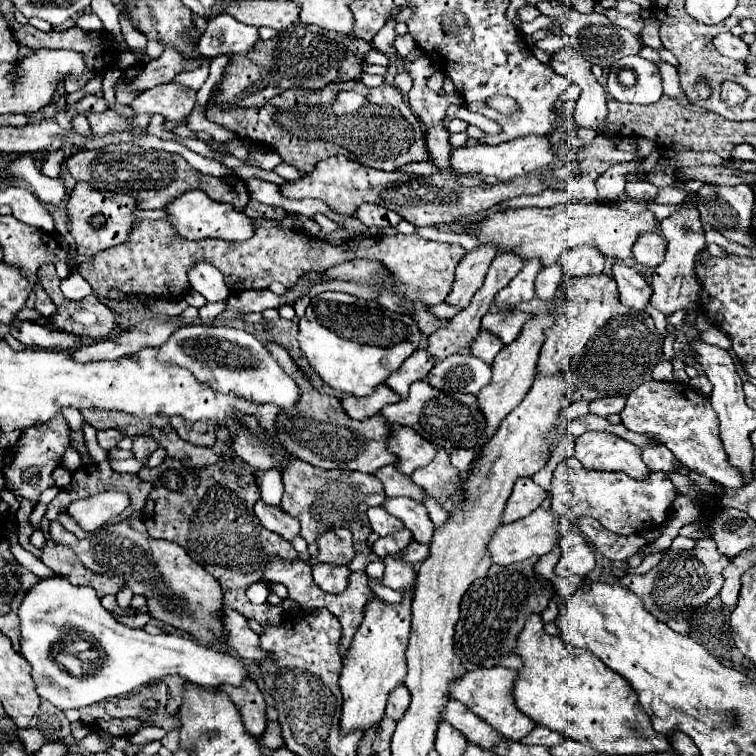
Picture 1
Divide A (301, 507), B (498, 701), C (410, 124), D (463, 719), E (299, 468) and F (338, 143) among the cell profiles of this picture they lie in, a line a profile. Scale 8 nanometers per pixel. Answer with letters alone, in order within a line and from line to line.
A E
B
C F
D

